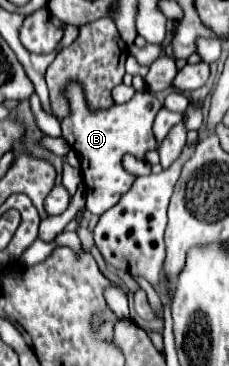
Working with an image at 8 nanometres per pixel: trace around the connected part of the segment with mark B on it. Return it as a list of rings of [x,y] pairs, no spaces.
[[[72,85],[68,89],[68,97],[74,113],[68,119],[62,119],[62,137],[68,145],[82,155],[82,179],[86,185],[86,209],[94,215],[102,215],[112,205],[120,201],[120,197],[132,187],[134,175],[128,173],[122,165],[124,155],[134,155],[136,159],[144,159],[148,151],[158,149],[158,141],[152,131],[154,117],[162,103],[150,91],[136,93],[132,101],[114,105],[106,111],[90,111],[84,101],[84,93],[80,85]]]

